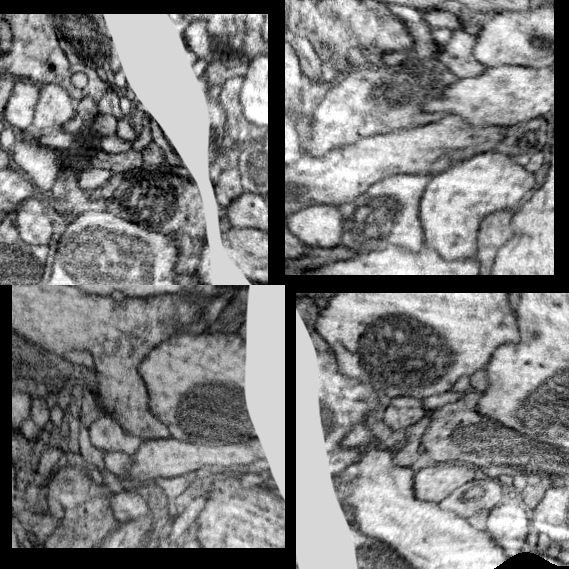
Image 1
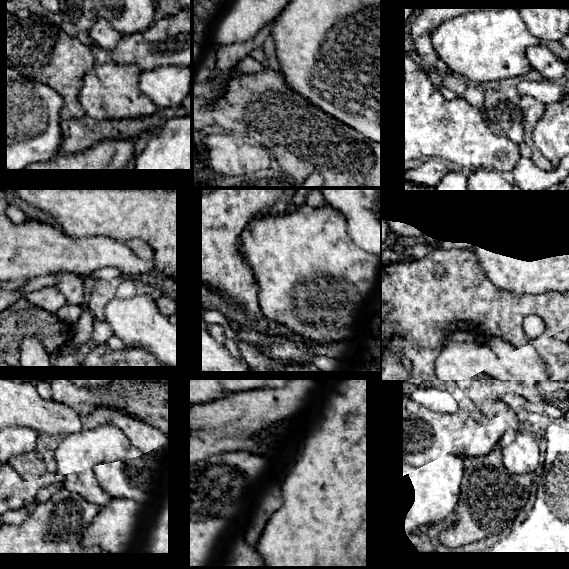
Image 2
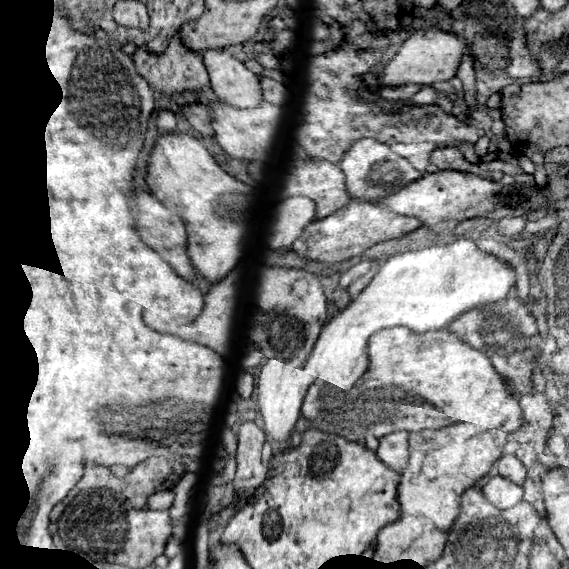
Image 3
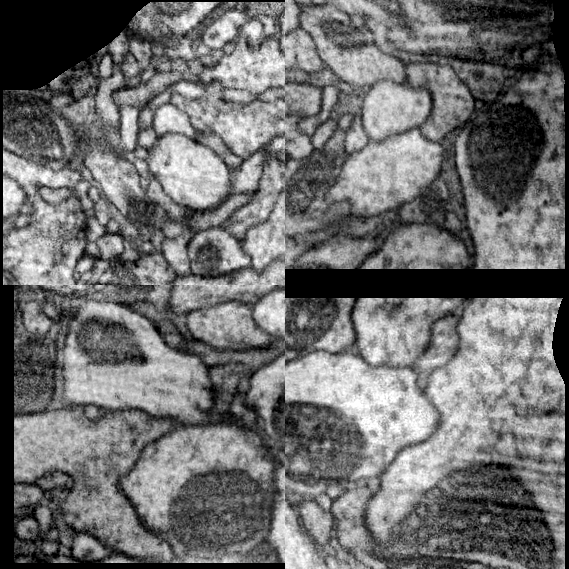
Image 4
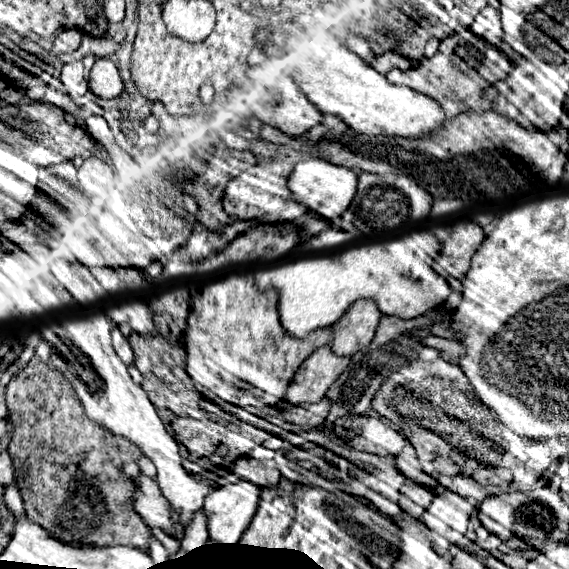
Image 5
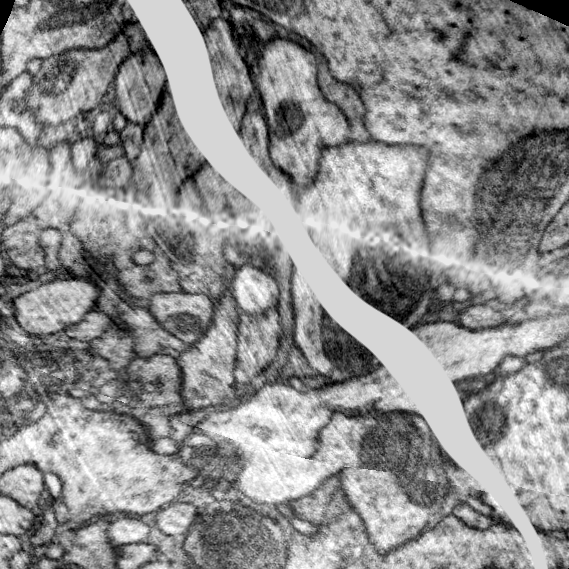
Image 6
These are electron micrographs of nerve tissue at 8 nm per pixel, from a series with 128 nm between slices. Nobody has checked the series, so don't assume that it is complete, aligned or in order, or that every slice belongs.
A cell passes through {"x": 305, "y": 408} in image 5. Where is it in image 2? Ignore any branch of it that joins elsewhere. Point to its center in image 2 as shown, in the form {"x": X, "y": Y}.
{"x": 260, "y": 106}

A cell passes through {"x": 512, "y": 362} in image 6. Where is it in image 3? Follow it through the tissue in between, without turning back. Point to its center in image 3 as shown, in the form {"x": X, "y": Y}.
{"x": 251, "y": 472}

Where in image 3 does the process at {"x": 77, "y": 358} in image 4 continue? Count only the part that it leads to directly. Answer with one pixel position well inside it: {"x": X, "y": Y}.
{"x": 424, "y": 289}

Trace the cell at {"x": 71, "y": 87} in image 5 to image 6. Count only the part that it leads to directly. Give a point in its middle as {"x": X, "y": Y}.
{"x": 6, "y": 514}

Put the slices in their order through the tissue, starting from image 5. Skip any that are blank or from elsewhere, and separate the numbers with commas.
5, 2, 1, 4, 6, 3

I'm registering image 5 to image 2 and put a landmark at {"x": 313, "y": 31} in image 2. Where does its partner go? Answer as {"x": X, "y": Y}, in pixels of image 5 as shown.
{"x": 480, "y": 328}

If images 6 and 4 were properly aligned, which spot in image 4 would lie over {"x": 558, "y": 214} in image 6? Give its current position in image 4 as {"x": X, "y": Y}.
{"x": 466, "y": 568}

